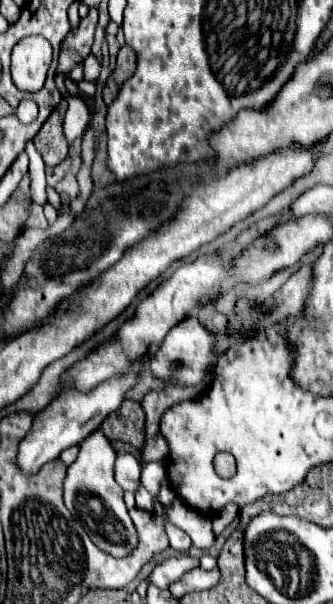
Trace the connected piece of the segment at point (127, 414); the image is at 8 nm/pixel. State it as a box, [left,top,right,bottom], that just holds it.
[100,399,144,447]

